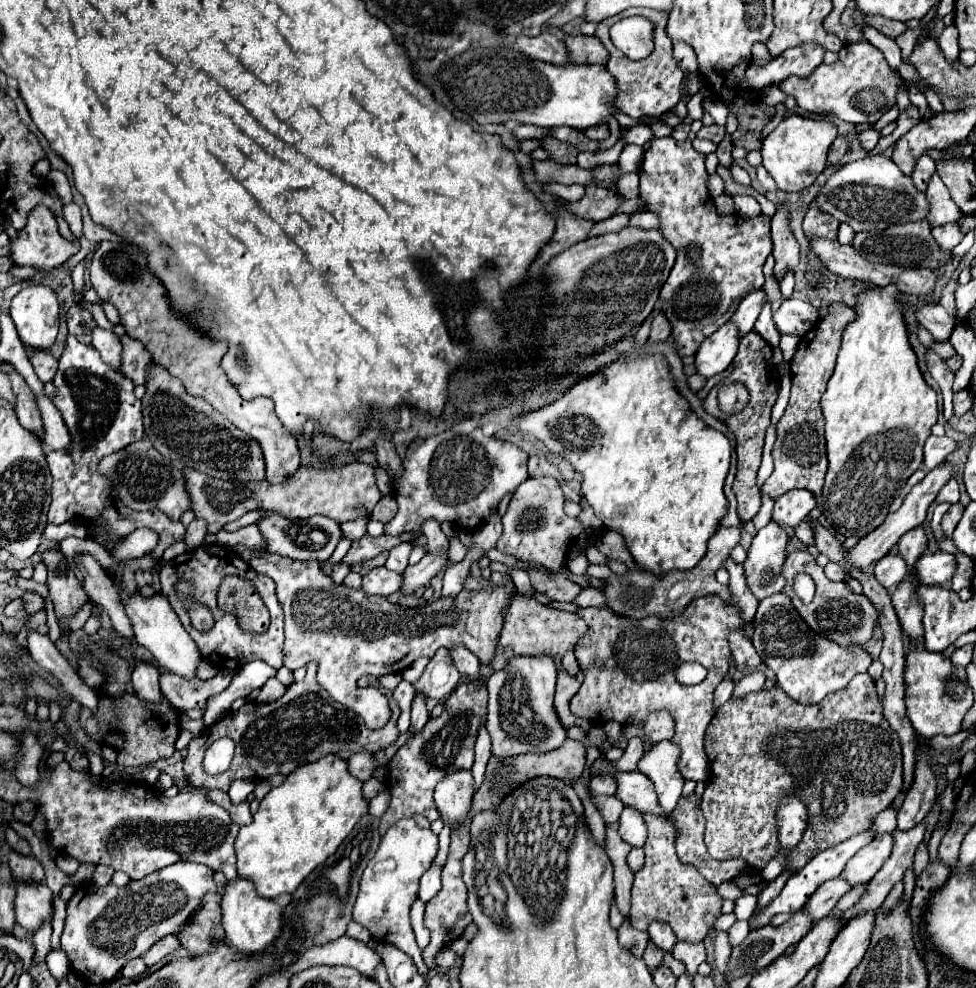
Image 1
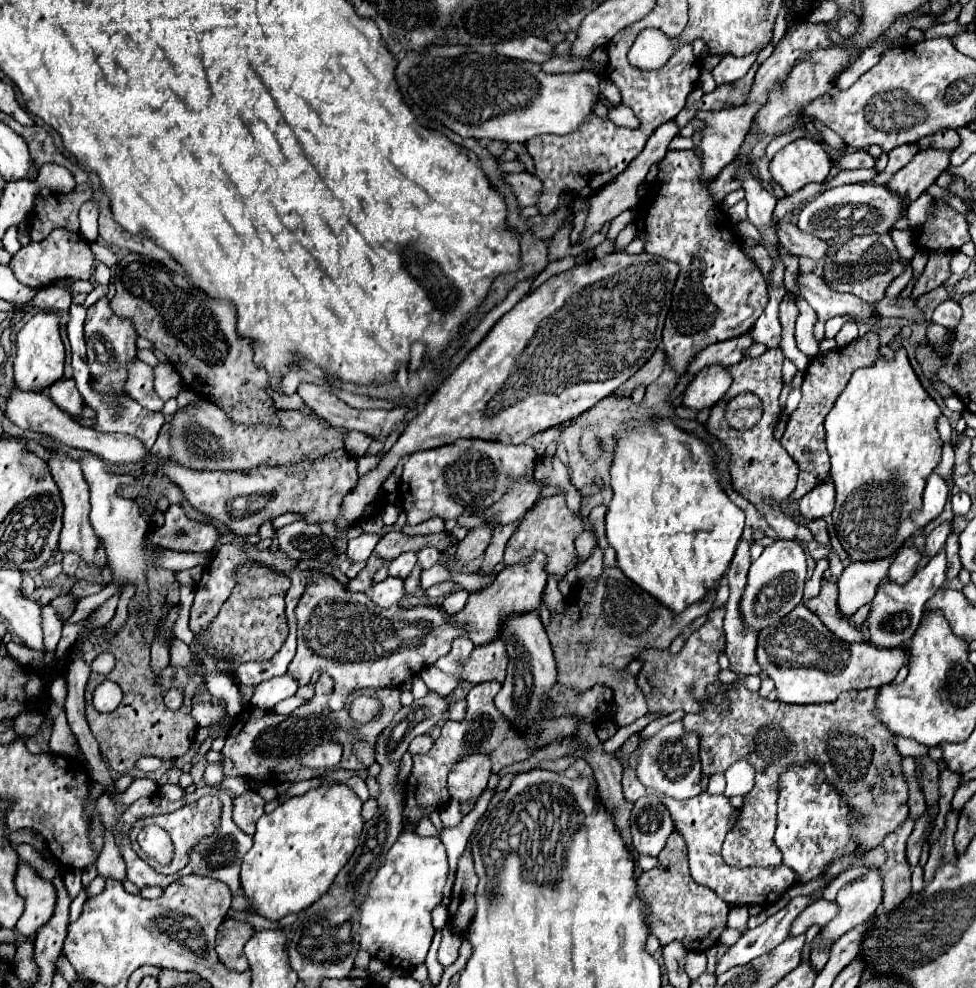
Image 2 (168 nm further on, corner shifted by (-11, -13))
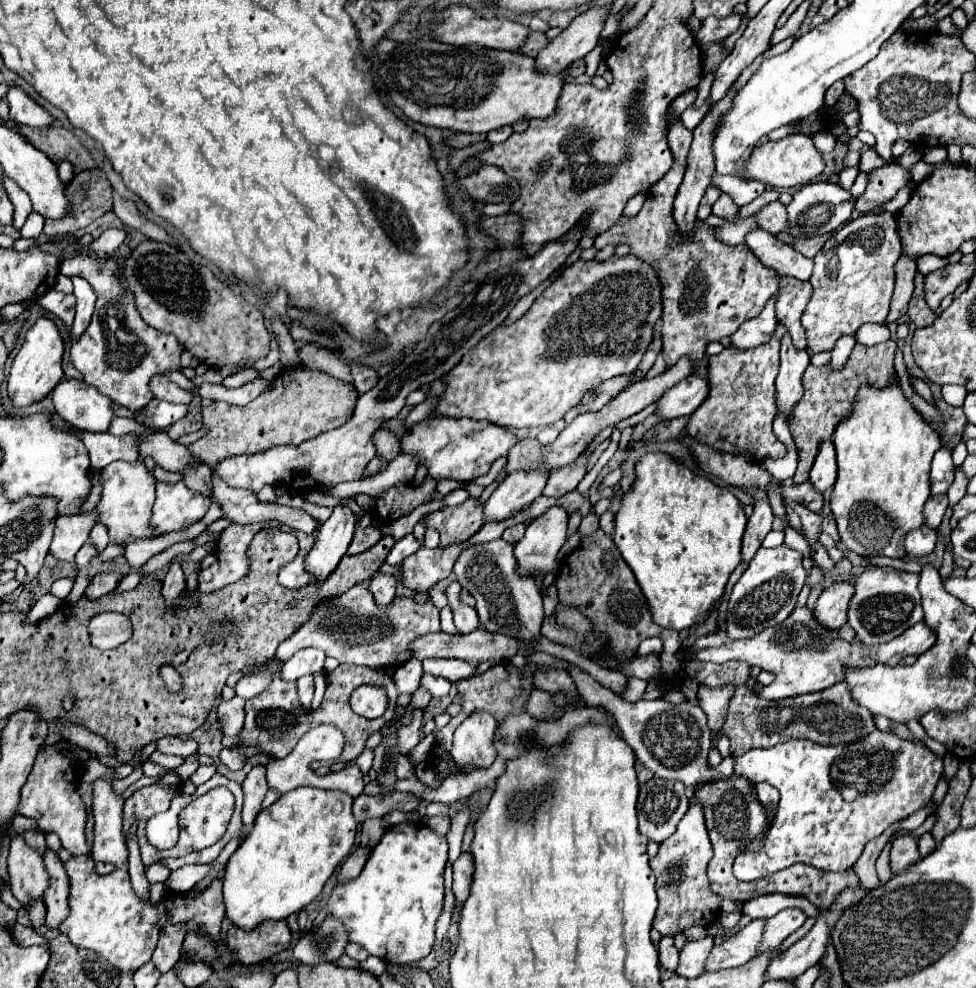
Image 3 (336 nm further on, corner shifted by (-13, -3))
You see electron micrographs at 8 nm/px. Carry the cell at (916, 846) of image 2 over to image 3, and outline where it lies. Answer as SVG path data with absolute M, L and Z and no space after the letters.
M904 834L892 840L892 852L890 852L890 864L894 872L904 872L912 864L920 860L918 854L918 840L912 834Z

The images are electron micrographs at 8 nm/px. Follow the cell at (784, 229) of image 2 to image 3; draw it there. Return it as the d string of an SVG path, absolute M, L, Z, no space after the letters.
M770 202L758 214L758 226L770 234L782 232L788 228L788 212L782 202Z

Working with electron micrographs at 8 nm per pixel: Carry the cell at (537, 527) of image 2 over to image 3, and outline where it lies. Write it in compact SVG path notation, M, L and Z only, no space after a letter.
M516 524L516 526L512 526L512 528L506 528L506 530L504 530L502 540L504 540L504 542L508 542L508 544L516 544L518 540L522 540L524 532L526 532L526 524Z

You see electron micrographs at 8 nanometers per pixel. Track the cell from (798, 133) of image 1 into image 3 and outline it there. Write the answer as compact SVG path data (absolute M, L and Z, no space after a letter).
M790 134L778 142L764 142L758 148L754 148L752 158L746 166L746 174L742 178L746 180L760 180L762 184L770 184L774 188L792 188L798 184L808 184L812 178L820 176L826 162L822 154L812 144L812 138L806 134Z

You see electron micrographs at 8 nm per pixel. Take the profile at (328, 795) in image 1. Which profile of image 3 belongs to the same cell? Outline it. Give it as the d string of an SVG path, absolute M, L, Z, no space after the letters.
M302 786L280 796L272 806L260 810L252 832L230 856L224 870L224 902L226 916L232 924L252 930L262 920L284 920L290 914L300 912L320 892L334 870L346 860L356 838L356 820L352 816L354 798L338 790L320 790Z

